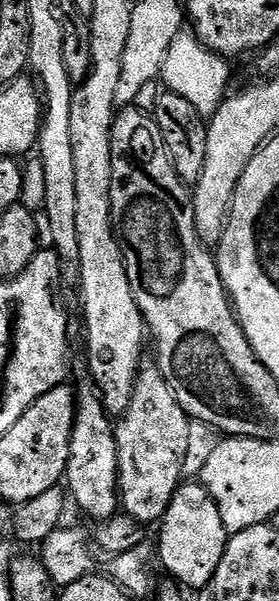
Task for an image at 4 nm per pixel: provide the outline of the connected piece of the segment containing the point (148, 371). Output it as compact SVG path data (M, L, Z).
M142 364L135 379L135 391L131 391L131 403L127 403L127 411L121 414L115 425L117 435L117 495L120 508L129 517L134 517L142 523L160 522L165 516L167 507L175 495L177 486L182 484L181 468L184 455L187 454L187 435L191 418L185 413L185 408L175 399L175 391L167 383L156 364Z

